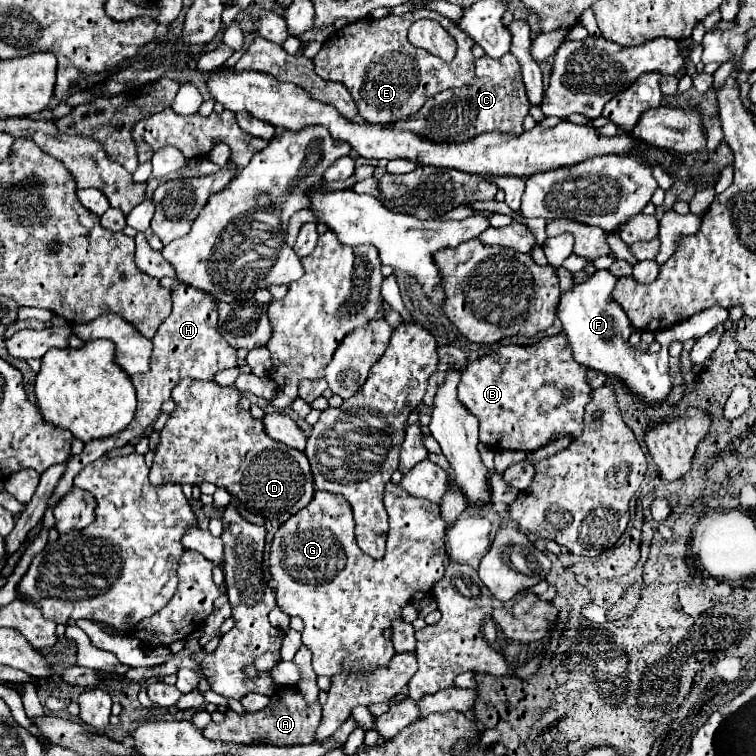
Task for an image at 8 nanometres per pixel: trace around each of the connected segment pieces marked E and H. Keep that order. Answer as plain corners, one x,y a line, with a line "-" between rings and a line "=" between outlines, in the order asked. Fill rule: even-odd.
419,9
419,11
413,11
413,13
405,13
401,17
397,15
385,15
381,19
373,19
373,17
365,17
365,19
359,19
359,21
353,21
349,25
345,25
343,29
335,31
325,43
323,43
323,49
315,55
313,59
313,65
315,65
315,73
323,79
329,79
329,81
339,81
343,83
361,117
369,123
395,123
399,119
407,119
411,113
417,113
417,109
421,109
421,105
425,103
427,97
433,97
435,93
447,89
447,87
459,87
459,85
467,85
473,77
475,77
475,57
471,55
471,45
473,45
473,39
463,35
461,29
455,29
455,23
435,11
427,11
427,9
-
419,19
433,19
437,23
445,23
447,27
447,33
457,41
457,55
451,63
445,63
443,59
427,53
425,49
419,49
415,45
409,43
407,39
407,29
411,27
411,23
419,21
=
175,285
173,287
173,311
171,315
159,325
155,337
153,337
153,357
151,357
151,369
145,375
133,375
131,381
135,385
137,391
137,411
135,411
135,421
131,421
127,425
127,429
123,429
121,433
113,435
113,437
105,437
99,441
89,441
85,443
85,449
81,455
75,455
69,463
67,463
67,471
61,477
55,495
49,499
49,507
53,507
71,487
73,487
73,479
75,475
89,463
93,463
95,459
99,459
103,453
115,449
115,447
123,447
125,443
141,437
149,425
157,419
157,415
161,413
161,405
171,399
171,391
173,387
185,379
203,379
203,381
211,381
215,377
217,371
223,369
231,369
237,367
237,355
235,349
217,333
217,309
215,309
215,301
209,293
203,293
195,287
189,285

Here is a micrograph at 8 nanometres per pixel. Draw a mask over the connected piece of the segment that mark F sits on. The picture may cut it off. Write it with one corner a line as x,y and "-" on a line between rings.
609,269
595,271
595,275
591,275
587,281
575,283
569,291
561,293
561,299
557,305
557,317
563,323
563,333
573,349
575,361
579,361
585,367
597,369
601,373
621,377
625,381
625,385
633,393
637,393
643,401
659,403
667,397
667,393
671,389
667,345
671,341
686,341
694,337
697,340
703,335
707,335
711,331
711,319
713,319
713,327
717,327
729,317
729,311
723,311
721,307
711,307
711,309
701,311
699,315
693,315
685,322
673,325
671,329
656,331
655,333
659,334
655,334
655,340
660,343
661,350
659,353
651,355
651,353
639,351
627,343
634,328
631,326
631,321
627,319
625,311
611,297
615,283
617,283
617,277

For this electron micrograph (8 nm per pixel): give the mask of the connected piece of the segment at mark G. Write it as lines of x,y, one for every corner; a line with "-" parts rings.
389,481
385,485
385,509
389,515
389,531
383,559
371,559
359,549
349,501
329,491
315,491
311,503
291,515
275,533
269,567
277,605
283,613
303,619
303,645
313,653
313,671
317,675
335,675
341,669
369,671
377,665
387,665
395,649
391,641
381,635
383,629
387,629
395,617
401,617
401,607
409,603
415,591
431,591
431,585
445,573
447,525
439,517
439,505
413,497
401,489
401,485

